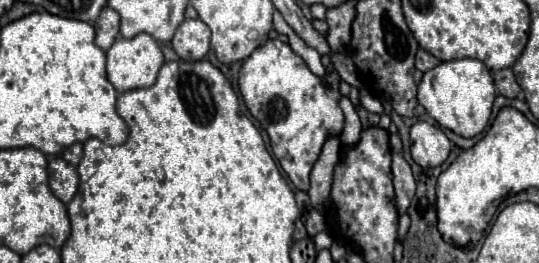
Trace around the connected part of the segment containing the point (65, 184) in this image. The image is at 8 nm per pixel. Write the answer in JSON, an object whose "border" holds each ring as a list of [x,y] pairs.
{"border":[[[56,158],[56,160],[52,160],[48,164],[48,180],[50,180],[52,192],[64,204],[68,204],[74,198],[74,194],[78,192],[78,184],[80,184],[78,172],[76,172],[76,168],[72,164],[68,164],[62,158]]]}

